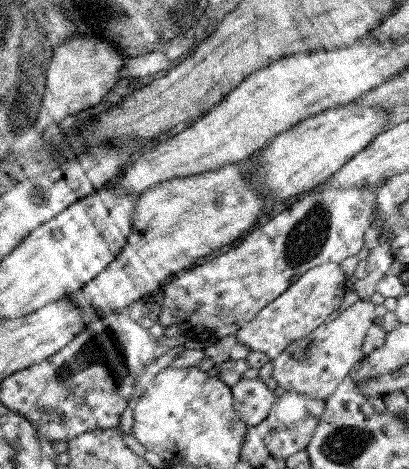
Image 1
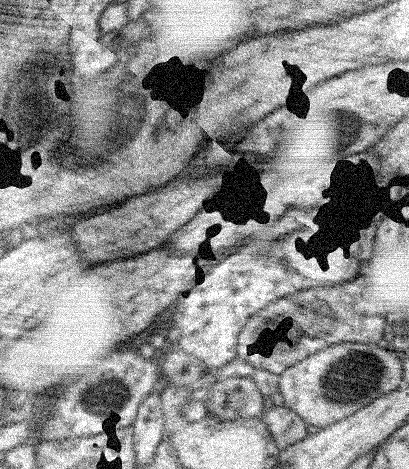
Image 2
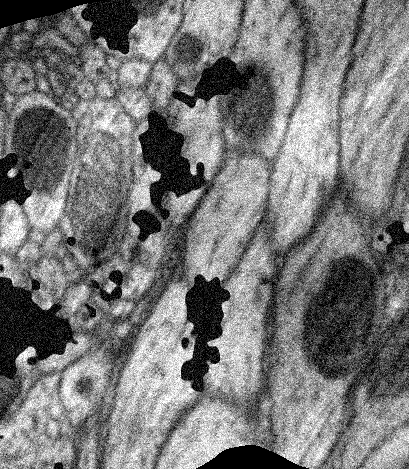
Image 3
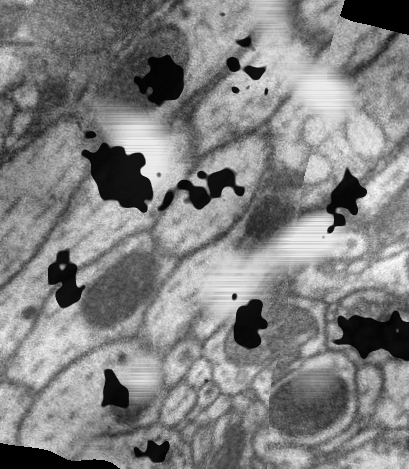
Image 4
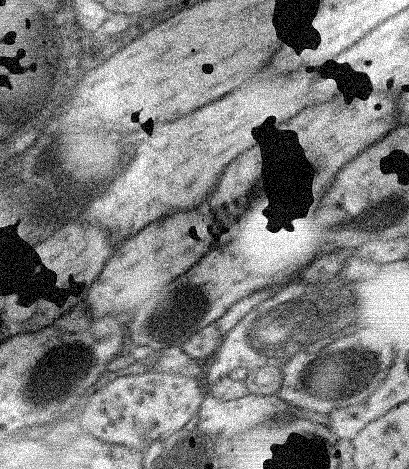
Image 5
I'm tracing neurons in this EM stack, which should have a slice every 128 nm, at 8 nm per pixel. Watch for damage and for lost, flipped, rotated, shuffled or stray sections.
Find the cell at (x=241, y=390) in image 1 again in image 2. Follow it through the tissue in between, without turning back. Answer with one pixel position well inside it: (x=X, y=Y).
(x=286, y=427)

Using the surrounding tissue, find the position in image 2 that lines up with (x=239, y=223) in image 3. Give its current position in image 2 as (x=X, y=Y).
(x=203, y=223)

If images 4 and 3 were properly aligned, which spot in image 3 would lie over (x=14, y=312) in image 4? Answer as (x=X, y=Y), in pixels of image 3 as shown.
(x=318, y=50)

